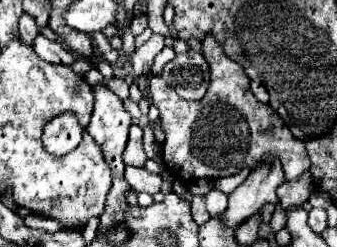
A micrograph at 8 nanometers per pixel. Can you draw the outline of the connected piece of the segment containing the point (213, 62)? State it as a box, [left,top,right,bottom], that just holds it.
[149,34,311,182]

